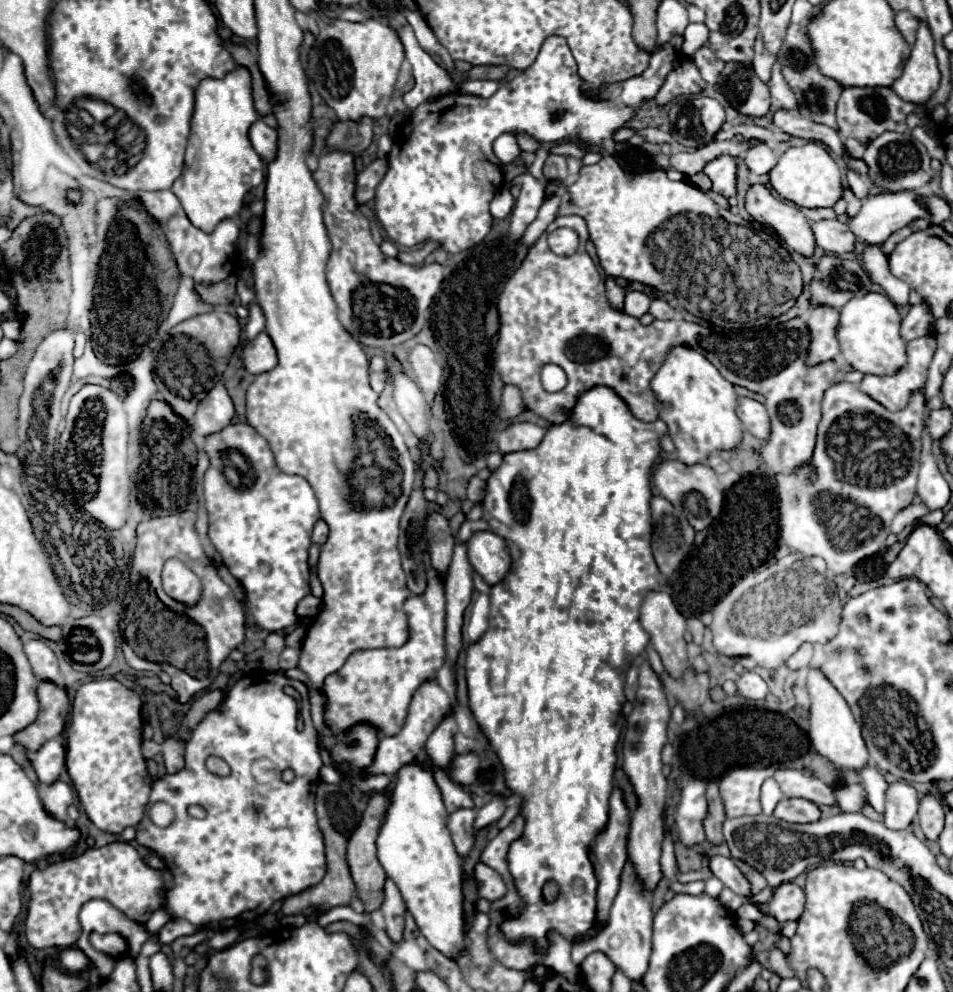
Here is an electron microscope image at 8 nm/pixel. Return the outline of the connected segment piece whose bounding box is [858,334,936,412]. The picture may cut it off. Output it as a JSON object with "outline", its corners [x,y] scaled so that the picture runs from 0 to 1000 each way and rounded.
{"outline":[[[978,337],[974,339],[967,339],[967,341],[961,341],[961,343],[955,343],[951,347],[951,359],[953,359],[953,365],[936,379],[907,379],[907,383],[902,385],[902,393],[907,397],[911,397],[913,401],[917,401],[919,405],[923,405],[928,411],[932,411],[934,415],[942,415],[946,411],[951,411],[953,407],[953,401],[959,393],[967,391],[972,387],[972,377],[974,377],[974,367],[980,359],[980,353],[982,353],[982,343]]]}

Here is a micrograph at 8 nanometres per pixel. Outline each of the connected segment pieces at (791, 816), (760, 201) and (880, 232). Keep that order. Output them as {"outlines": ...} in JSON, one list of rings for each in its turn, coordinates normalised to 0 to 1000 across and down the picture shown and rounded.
{"outlines":[[[[823,804],[814,817],[812,823],[829,829],[829,831],[848,831],[848,829],[856,829],[863,825],[863,819],[856,810],[852,810],[850,806],[842,806],[842,804]]],[[[791,185],[783,194],[783,212],[793,224],[810,228],[829,252],[842,258],[852,258],[854,238],[850,222],[833,206],[825,206],[804,188]]],[[[946,192],[946,194],[915,194],[907,204],[902,214],[892,220],[890,230],[898,238],[898,244],[909,244],[909,246],[925,246],[936,234],[953,228],[957,222],[967,220],[970,210],[961,204],[961,194]]]]}

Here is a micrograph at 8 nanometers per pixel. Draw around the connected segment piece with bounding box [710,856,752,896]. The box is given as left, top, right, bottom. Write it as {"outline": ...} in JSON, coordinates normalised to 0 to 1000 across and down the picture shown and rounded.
{"outline":[[[747,863],[745,865],[745,875],[747,875],[749,883],[760,889],[760,893],[764,893],[766,897],[770,897],[776,903],[789,903],[787,889],[776,879],[776,875],[770,871],[770,867],[760,865],[760,863]]]}

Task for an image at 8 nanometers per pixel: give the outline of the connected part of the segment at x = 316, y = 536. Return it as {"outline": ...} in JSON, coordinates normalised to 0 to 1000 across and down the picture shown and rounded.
{"outline":[[[334,524],[329,530],[329,538],[327,538],[327,546],[332,548],[340,548],[344,542],[344,528],[340,524]]]}

